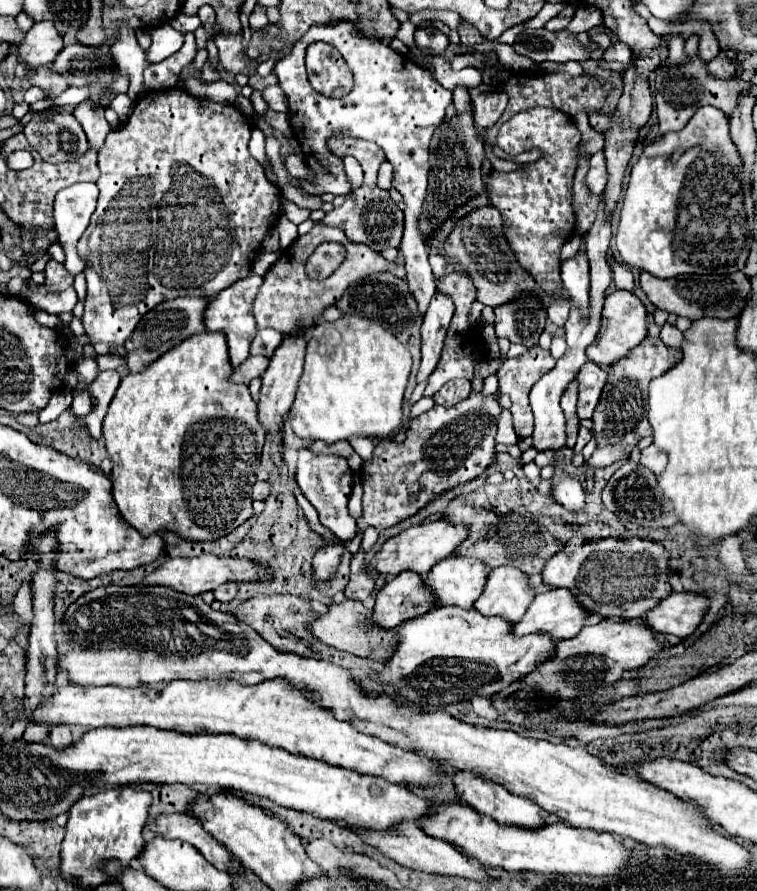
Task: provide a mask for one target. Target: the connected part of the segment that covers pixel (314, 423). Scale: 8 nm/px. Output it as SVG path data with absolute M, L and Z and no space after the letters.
M343 316L335 322L319 322L309 332L303 376L299 380L295 402L289 410L289 422L299 438L323 440L325 444L349 442L353 436L389 438L403 426L403 394L411 374L409 350L383 326L359 316Z

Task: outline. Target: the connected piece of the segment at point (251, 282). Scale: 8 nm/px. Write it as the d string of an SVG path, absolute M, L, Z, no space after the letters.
M249 274L247 278L235 282L233 286L229 286L227 290L219 292L217 298L211 300L211 304L205 310L205 326L207 330L223 330L227 334L227 348L229 348L229 360L231 366L237 368L245 362L245 358L249 356L249 348L251 348L251 338L255 338L255 318L253 318L253 310L251 304L257 296L259 286L263 284L263 276L259 274Z

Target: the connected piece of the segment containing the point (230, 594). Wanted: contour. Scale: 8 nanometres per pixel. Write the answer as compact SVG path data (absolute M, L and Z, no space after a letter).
M225 582L225 584L219 586L213 594L215 594L215 600L219 600L219 602L229 602L229 600L233 600L235 594L237 594L237 584L235 584L235 582Z

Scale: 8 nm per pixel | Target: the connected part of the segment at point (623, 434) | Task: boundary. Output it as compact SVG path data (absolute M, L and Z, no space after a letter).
M645 338L639 348L631 350L625 358L615 362L609 368L607 386L603 388L601 400L593 414L593 432L597 436L597 450L589 460L585 460L585 466L591 468L603 468L611 466L617 460L627 460L639 438L651 434L651 426L647 422L647 386L653 378L659 378L671 366L675 366L681 360L681 352L667 348L663 342L653 342L651 338Z

